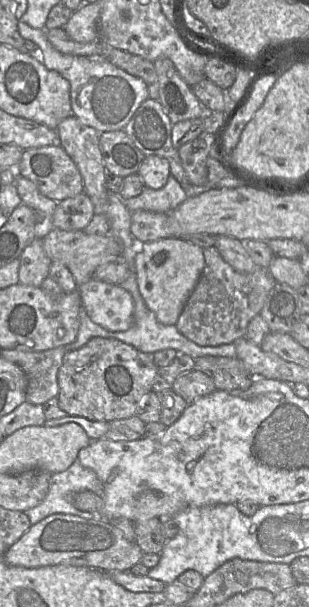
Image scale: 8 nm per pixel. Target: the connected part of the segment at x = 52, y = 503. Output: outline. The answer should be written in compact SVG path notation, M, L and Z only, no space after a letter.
M76 460L65 471L52 474L49 490L44 500L37 506L25 511L31 525L51 514L58 513L75 515L81 518L99 516L78 510L68 501L68 495L80 491L101 494L102 484L93 470L83 467Z

